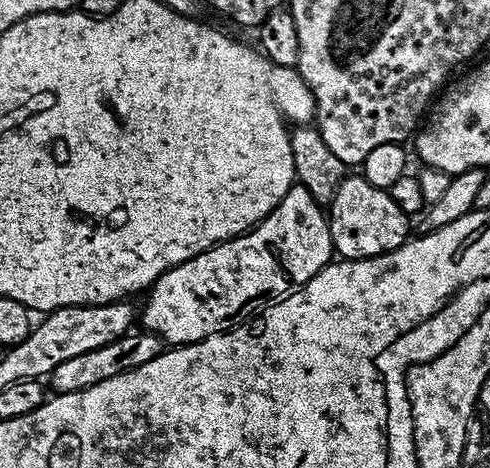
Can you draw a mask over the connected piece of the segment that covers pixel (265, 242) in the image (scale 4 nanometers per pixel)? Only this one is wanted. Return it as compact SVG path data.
M295 184L284 192L280 204L276 204L276 208L272 208L272 212L254 229L200 252L200 256L184 260L184 264L176 264L176 268L160 275L148 287L146 303L140 306L141 329L147 334L155 334L170 348L187 346L213 334L223 334L247 321L267 304L308 284L308 280L312 280L312 276L316 276L316 272L324 269L334 257L327 211L319 202L312 200L312 192L308 192L308 188Z

